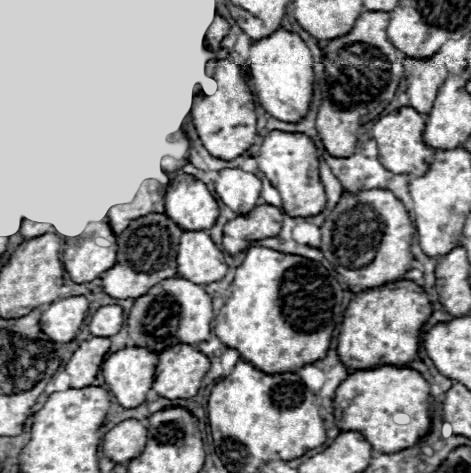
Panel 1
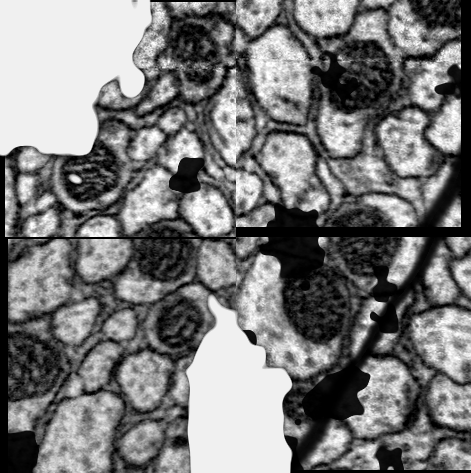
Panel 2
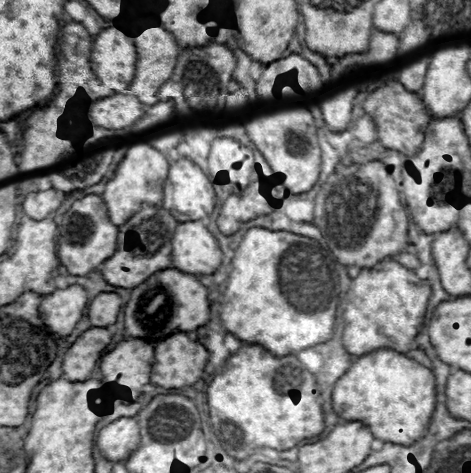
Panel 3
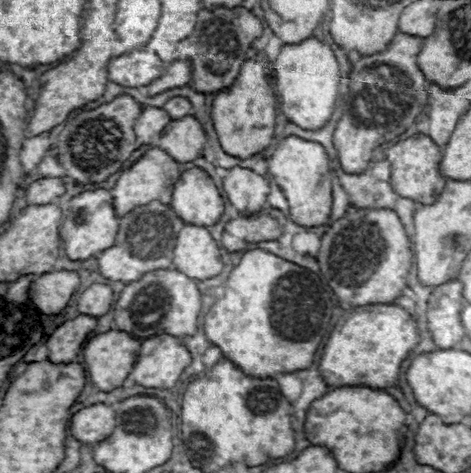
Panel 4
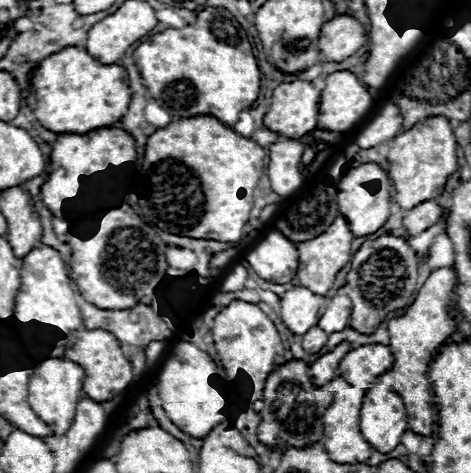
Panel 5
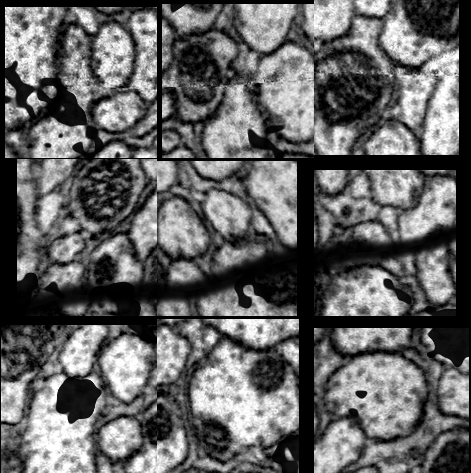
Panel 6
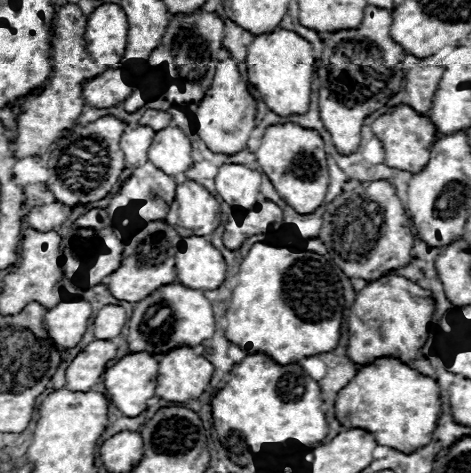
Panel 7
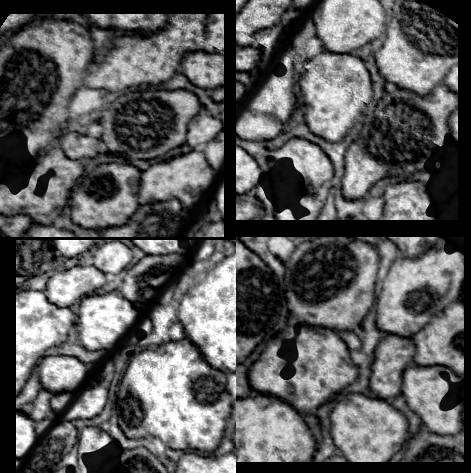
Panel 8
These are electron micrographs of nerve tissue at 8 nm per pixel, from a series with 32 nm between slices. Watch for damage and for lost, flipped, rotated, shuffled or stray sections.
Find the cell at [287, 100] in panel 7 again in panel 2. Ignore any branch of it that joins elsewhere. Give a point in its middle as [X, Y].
[280, 72]

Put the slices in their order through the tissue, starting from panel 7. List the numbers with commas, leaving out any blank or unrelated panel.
7, 3, 8, 6, 4, 1, 5, 2

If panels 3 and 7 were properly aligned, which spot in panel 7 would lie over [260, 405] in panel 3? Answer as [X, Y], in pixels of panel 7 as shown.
[263, 414]

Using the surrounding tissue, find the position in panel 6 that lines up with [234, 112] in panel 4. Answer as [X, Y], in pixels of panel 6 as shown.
[224, 137]

